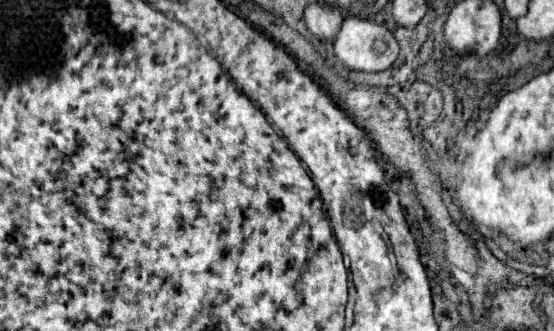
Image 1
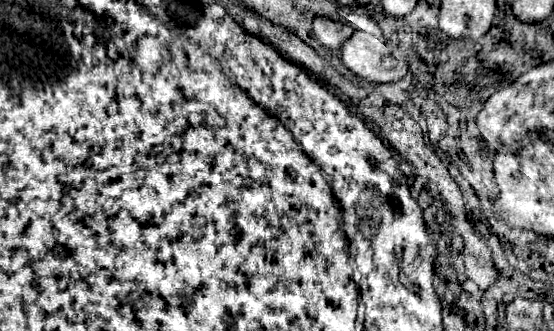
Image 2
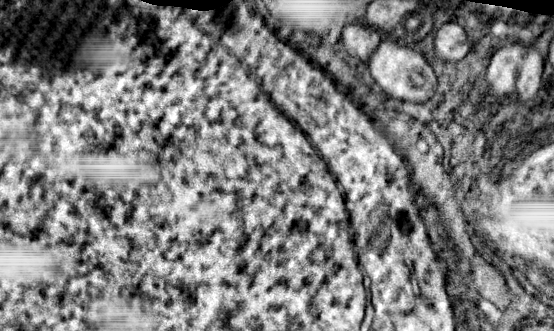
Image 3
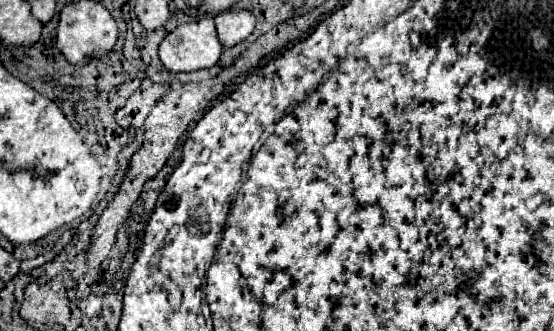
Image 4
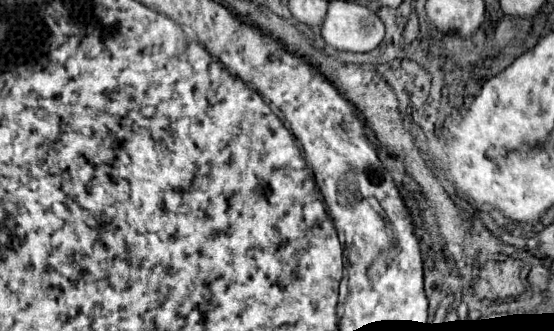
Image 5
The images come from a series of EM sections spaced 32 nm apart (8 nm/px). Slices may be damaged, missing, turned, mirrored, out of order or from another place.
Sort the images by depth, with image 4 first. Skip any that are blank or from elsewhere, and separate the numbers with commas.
4, 5, 1, 3, 2

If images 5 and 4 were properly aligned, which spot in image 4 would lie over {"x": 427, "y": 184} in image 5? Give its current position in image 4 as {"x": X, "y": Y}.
{"x": 119, "y": 205}

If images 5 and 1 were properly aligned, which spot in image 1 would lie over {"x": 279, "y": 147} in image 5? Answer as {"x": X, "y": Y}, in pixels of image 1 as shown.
{"x": 286, "y": 167}

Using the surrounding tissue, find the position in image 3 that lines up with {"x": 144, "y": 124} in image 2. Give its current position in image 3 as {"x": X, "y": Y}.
{"x": 164, "y": 112}

